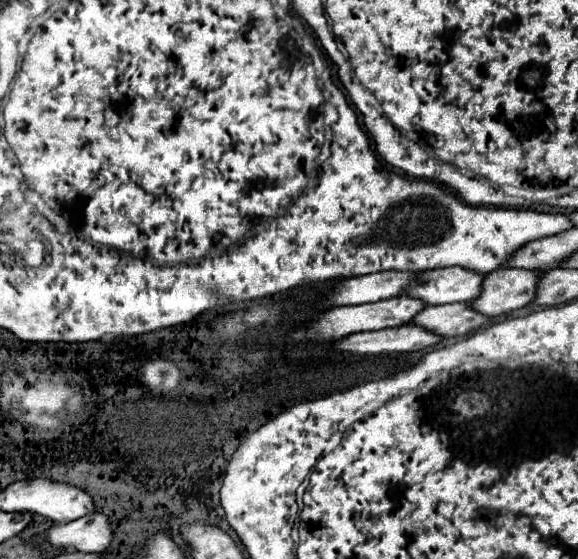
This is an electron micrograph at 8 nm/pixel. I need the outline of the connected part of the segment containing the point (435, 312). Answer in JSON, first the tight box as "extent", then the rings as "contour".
{"extent":[411,304,489,336],"contour":[[[447,304],[447,306],[431,306],[423,308],[411,324],[425,328],[431,334],[437,336],[467,336],[469,332],[485,326],[489,320],[485,316],[475,316],[471,308],[465,304]]]}

